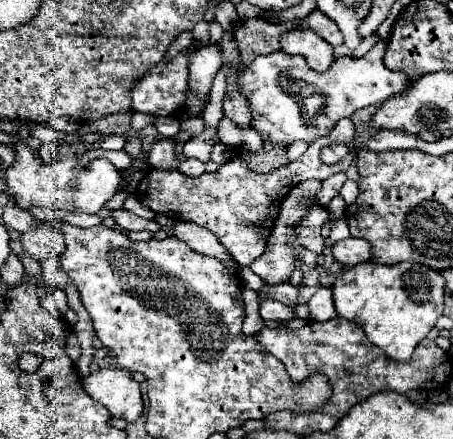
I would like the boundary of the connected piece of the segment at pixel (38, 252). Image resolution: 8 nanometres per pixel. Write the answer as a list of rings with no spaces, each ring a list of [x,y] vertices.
[[[54,221],[38,223],[38,227],[26,231],[20,241],[26,255],[36,259],[38,263],[50,257],[60,257],[60,253],[64,251],[62,231]]]

